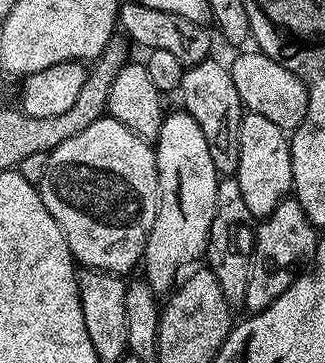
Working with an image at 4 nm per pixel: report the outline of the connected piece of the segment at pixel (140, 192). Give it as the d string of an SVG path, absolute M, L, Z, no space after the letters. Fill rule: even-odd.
M102 117L87 125L83 133L67 137L67 141L49 152L47 173L43 173L39 190L43 205L47 205L47 213L51 213L51 217L55 217L55 225L63 229L69 252L82 268L107 271L121 277L126 274L124 271L142 262L157 212L157 156L154 148L131 133L127 125Z

